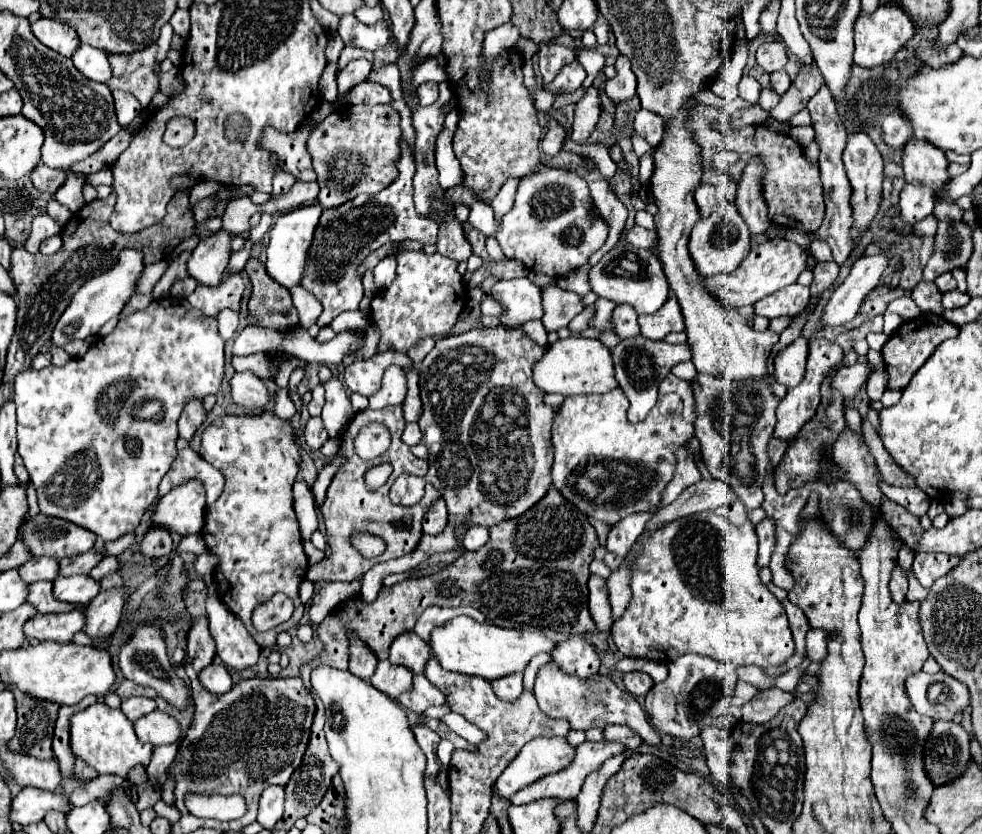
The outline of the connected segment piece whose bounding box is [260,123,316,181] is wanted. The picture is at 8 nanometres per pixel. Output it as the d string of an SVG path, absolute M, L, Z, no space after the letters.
M300 125L294 133L282 133L274 127L266 127L260 137L260 145L268 151L278 153L280 165L284 171L292 173L300 181L316 181L316 173L312 167L310 153L306 151L306 139L310 135L310 129Z

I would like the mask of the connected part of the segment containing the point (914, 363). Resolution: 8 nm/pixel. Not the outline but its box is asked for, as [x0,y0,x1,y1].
[882,313,958,389]

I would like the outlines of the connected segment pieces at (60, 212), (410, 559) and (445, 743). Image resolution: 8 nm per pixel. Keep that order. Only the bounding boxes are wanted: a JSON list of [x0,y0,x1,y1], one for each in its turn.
[[48,199,72,225],[360,325,556,601],[438,739,454,767]]

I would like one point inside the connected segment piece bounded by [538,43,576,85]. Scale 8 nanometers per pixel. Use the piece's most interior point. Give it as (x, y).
(553, 57)

